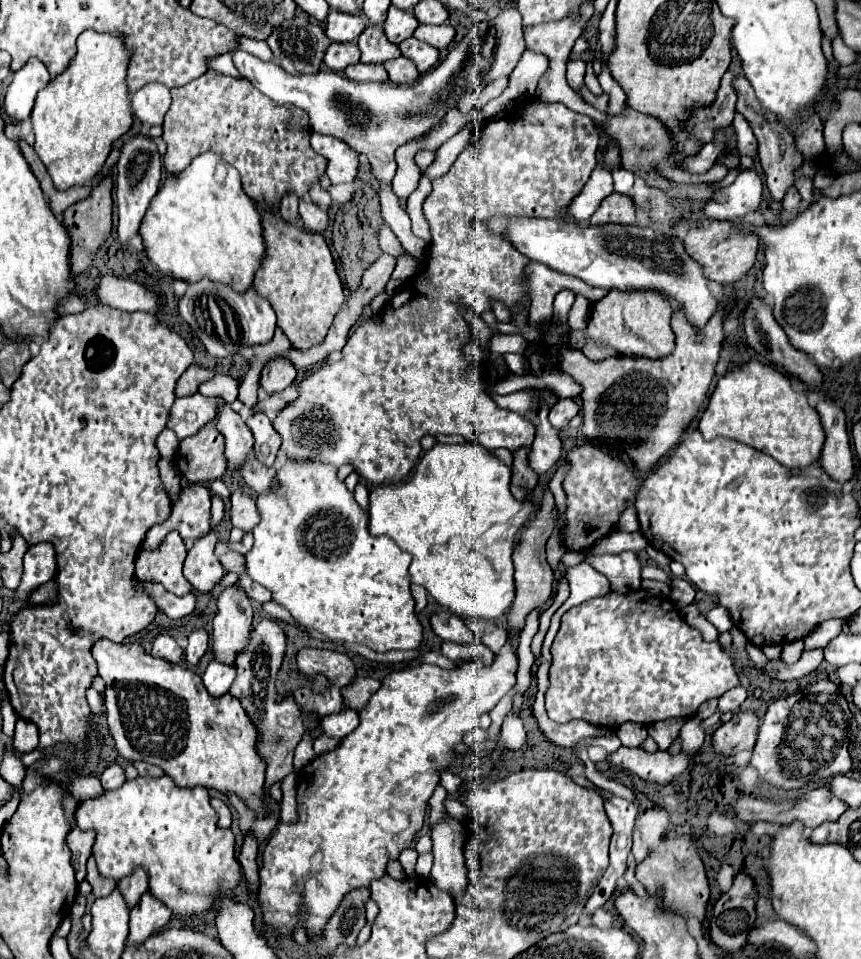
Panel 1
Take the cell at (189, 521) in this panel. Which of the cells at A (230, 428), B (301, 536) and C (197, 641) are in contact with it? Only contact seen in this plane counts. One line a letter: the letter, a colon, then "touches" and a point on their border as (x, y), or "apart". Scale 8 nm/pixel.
A: apart
B: apart
C: apart

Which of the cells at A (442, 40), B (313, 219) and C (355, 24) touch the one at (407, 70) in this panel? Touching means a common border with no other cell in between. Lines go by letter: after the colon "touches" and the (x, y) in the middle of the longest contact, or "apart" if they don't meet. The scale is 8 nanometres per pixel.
A: apart
B: apart
C: apart

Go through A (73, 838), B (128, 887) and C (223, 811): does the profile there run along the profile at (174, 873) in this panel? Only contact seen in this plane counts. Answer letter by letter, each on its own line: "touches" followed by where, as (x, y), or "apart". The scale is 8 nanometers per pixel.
A: touches (93, 840)
B: touches (132, 874)
C: touches (217, 815)

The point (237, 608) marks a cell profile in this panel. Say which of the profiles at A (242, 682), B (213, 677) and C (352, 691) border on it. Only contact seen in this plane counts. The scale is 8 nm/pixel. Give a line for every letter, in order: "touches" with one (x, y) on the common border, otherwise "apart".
A: touches (243, 646)
B: touches (223, 661)
C: apart

